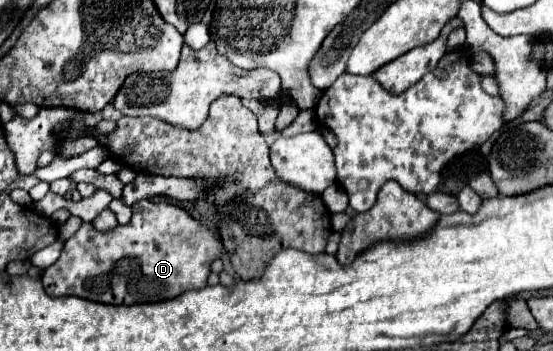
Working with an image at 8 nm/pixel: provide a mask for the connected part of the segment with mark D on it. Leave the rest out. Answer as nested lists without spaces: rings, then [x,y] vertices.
[[[142,199],[138,203],[132,205],[132,219],[128,225],[118,225],[110,231],[96,231],[92,227],[92,223],[82,223],[82,227],[64,243],[64,249],[62,249],[62,255],[60,259],[50,265],[48,269],[42,271],[42,285],[46,289],[46,293],[50,297],[62,297],[62,295],[76,295],[76,297],[84,297],[84,299],[90,299],[90,301],[98,301],[98,303],[112,303],[112,305],[134,305],[134,303],[154,303],[154,301],[164,301],[164,299],[172,299],[184,291],[190,291],[190,289],[204,289],[206,287],[206,279],[210,275],[210,263],[214,257],[220,257],[220,251],[222,251],[222,243],[218,241],[218,237],[202,227],[196,219],[192,219],[184,209],[176,207],[176,205],[170,205],[166,201],[160,201],[160,203],[152,203],[148,199]]]

